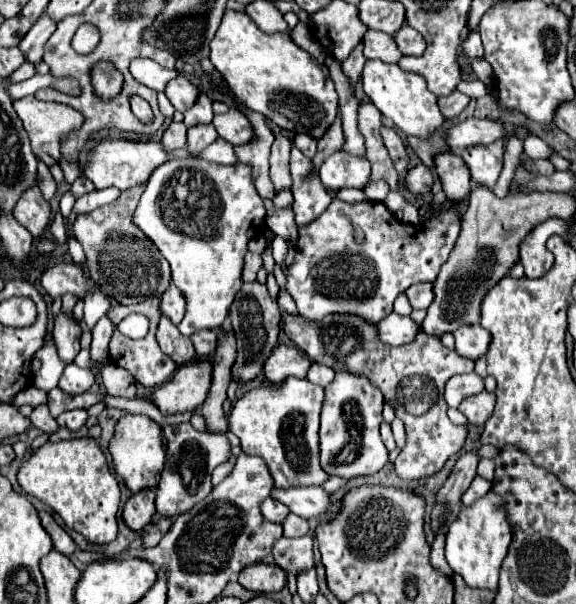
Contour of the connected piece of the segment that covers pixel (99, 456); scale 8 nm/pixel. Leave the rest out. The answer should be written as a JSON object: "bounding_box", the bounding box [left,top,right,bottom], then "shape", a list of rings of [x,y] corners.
{"bounding_box":[17,436,119,544],"shape":[[[85,436],[85,438],[77,438],[77,440],[63,440],[63,442],[43,444],[19,466],[17,482],[27,494],[39,498],[49,508],[53,508],[63,518],[63,522],[71,530],[83,534],[87,538],[87,542],[91,542],[91,544],[109,544],[111,540],[115,540],[115,536],[117,536],[117,518],[115,518],[115,514],[117,514],[117,508],[119,508],[119,484],[113,478],[113,474],[109,472],[105,454],[99,448],[99,442],[95,438]]]}

